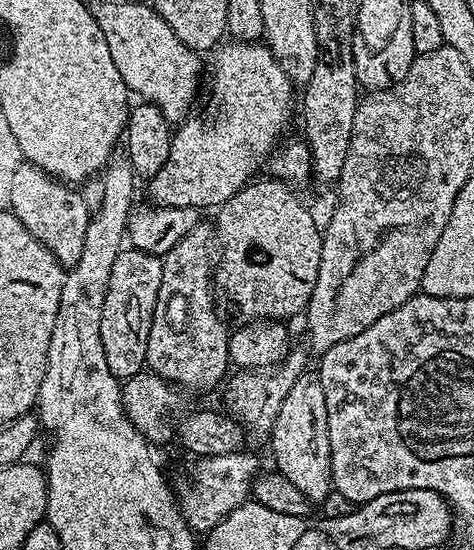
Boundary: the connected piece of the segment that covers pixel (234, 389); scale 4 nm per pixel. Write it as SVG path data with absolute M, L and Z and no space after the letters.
M291 348L283 361L274 366L240 369L225 378L222 384L222 392L224 391L223 410L231 415L244 428L245 432L250 434L251 443L253 441L256 445L263 442L265 444L271 438L274 422L277 420L282 402L290 393L290 388L298 377L307 372L307 350L302 349Z

